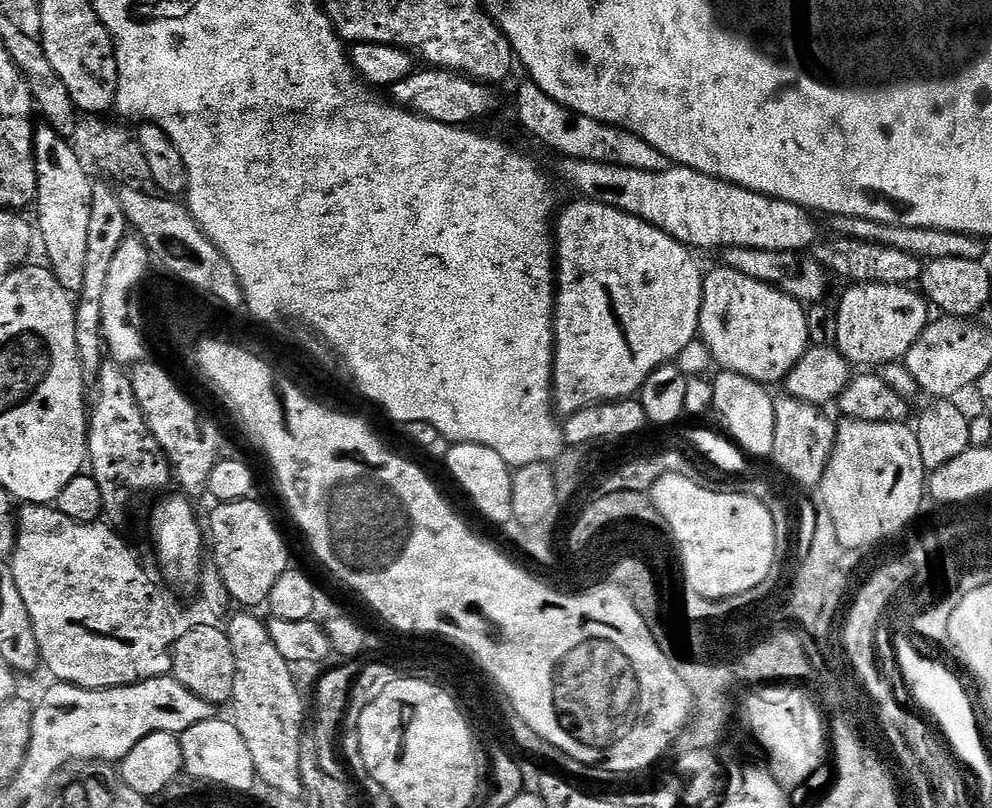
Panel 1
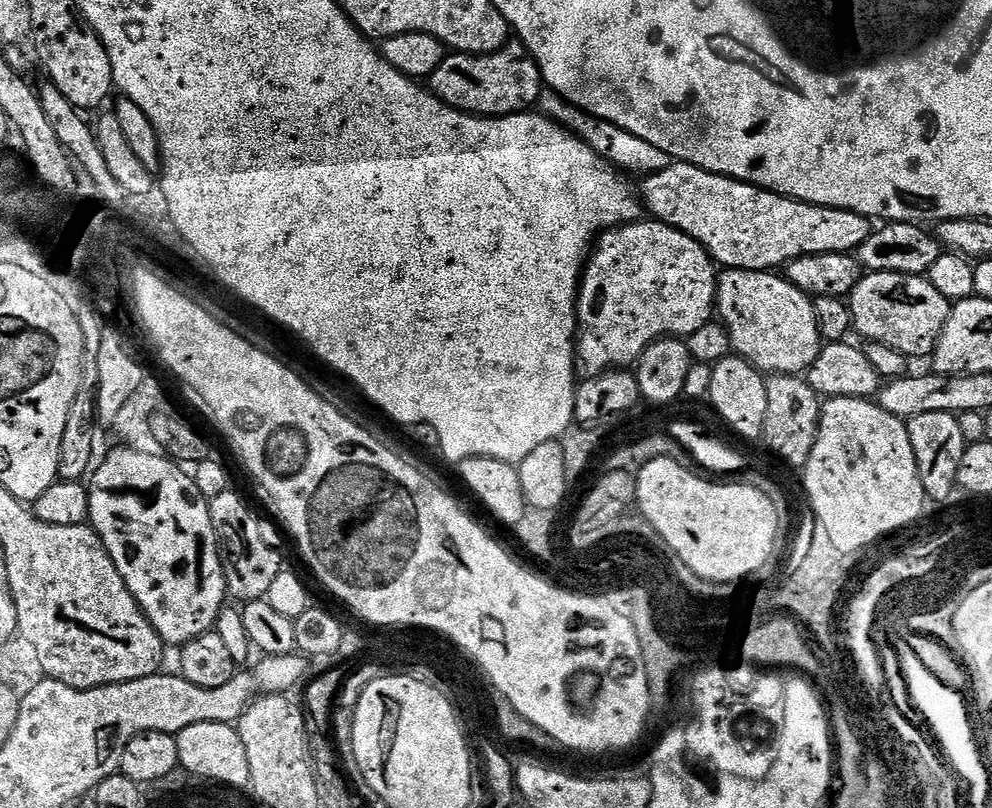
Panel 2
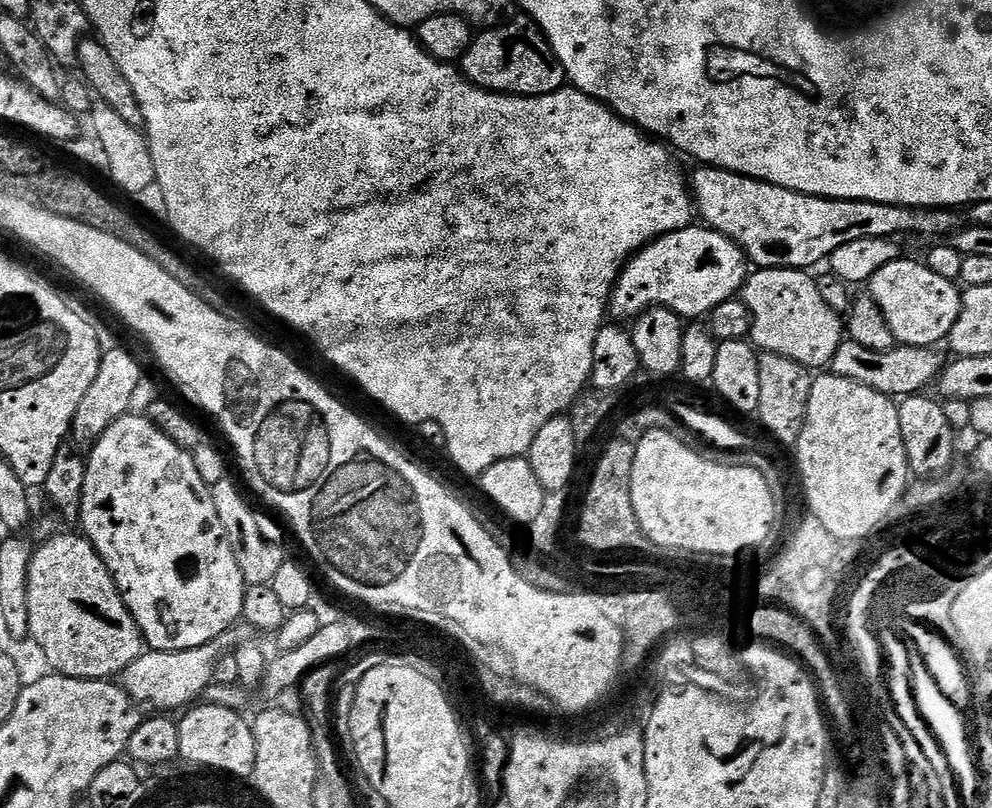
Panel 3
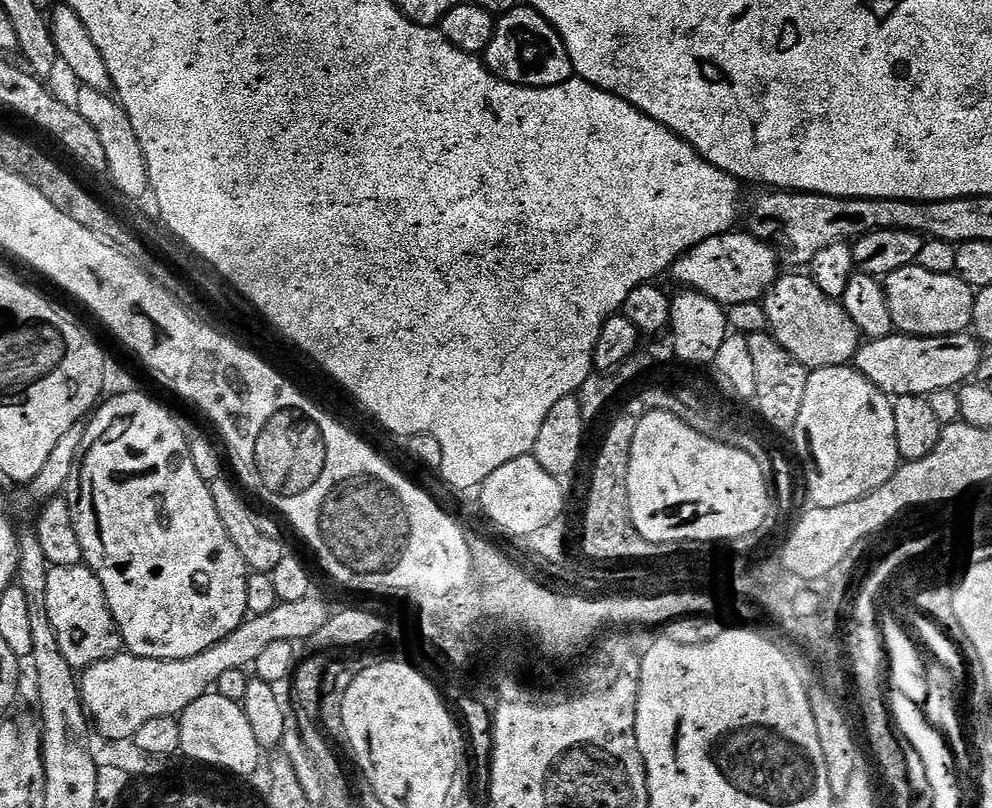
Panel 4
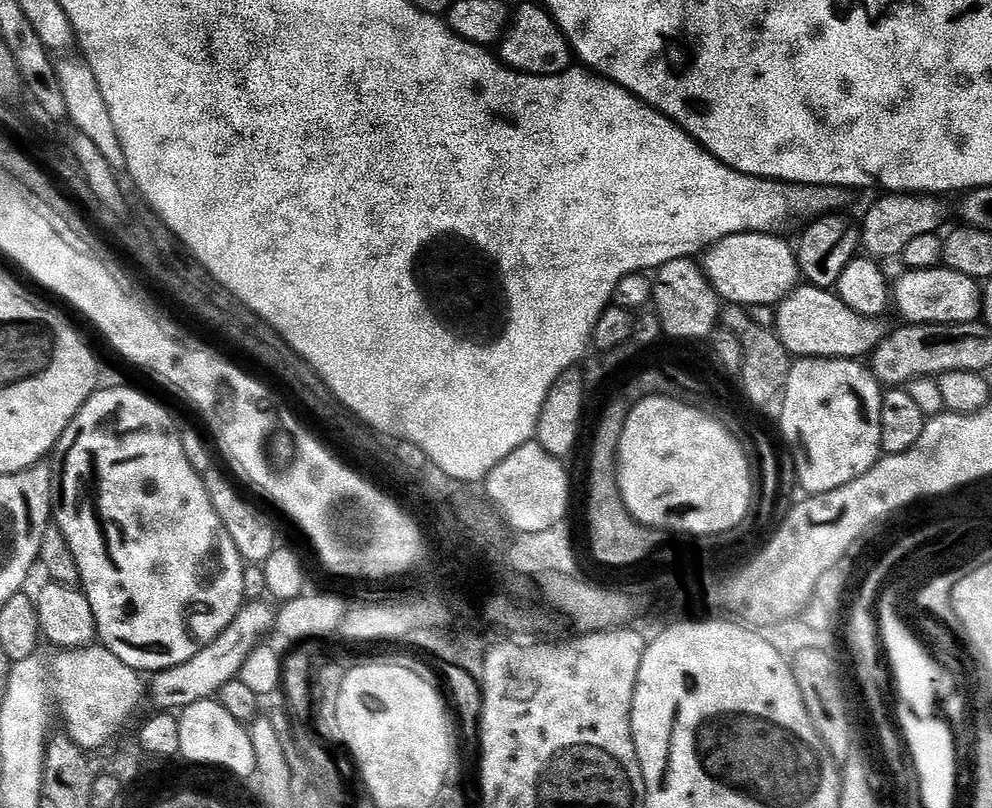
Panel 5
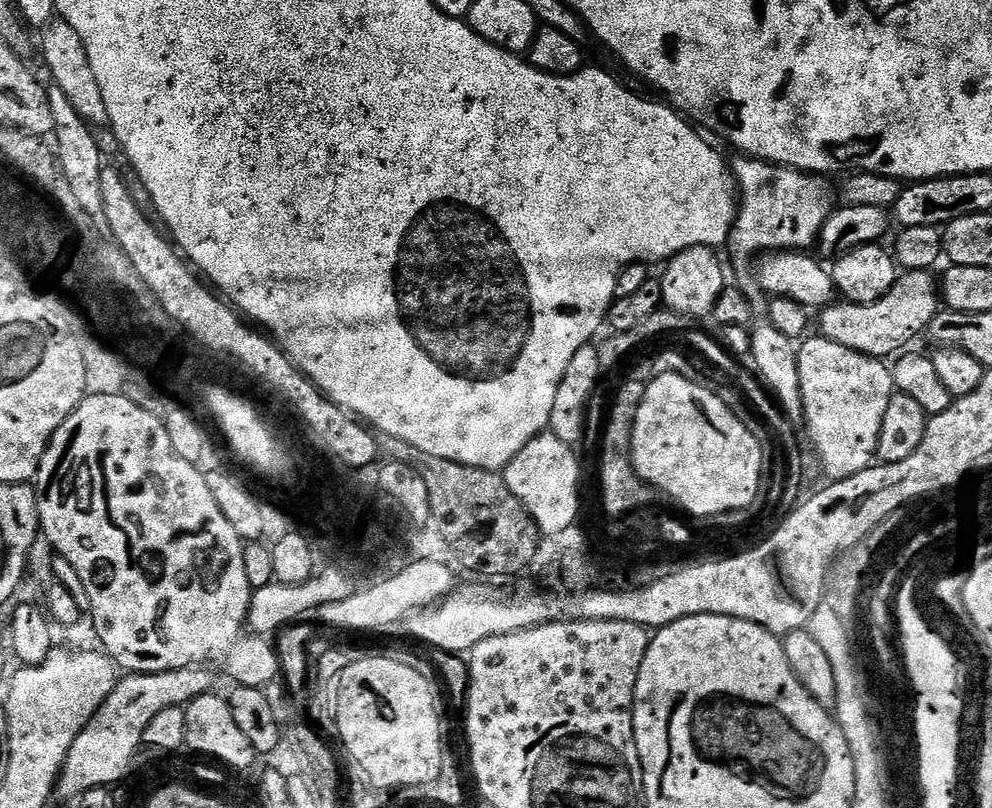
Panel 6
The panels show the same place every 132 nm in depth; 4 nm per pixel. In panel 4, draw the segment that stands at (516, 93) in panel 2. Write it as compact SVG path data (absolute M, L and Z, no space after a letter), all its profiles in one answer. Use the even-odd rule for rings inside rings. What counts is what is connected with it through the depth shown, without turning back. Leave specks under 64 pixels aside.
M517 6L496 20L496 29L482 59L499 80L523 88L549 88L573 79L572 59L556 28L533 8Z

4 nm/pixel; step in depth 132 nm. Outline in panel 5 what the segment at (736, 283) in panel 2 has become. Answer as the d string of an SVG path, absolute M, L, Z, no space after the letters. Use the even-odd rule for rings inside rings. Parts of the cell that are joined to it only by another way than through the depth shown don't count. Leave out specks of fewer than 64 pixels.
M797 287L780 301L776 308L776 320L776 335L796 358L821 356L831 360L860 360L871 357L886 337L883 319L850 310L850 306L846 306L835 291L826 288Z

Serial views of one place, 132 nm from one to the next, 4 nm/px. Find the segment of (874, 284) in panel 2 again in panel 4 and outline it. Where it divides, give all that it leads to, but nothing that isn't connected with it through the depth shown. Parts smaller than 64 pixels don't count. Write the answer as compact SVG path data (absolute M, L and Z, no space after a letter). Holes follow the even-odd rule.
M918 267L903 268L883 277L893 329L906 336L958 334L972 328L976 292L955 274L930 274Z

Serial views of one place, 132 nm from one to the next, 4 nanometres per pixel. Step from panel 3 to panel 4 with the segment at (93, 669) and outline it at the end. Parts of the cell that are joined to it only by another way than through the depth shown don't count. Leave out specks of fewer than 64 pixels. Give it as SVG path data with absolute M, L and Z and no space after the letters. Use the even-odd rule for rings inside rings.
M84 564L78 566L62 566L61 568L49 567L49 582L47 583L46 605L49 610L50 626L57 635L58 646L66 661L75 670L89 668L103 660L108 660L121 651L122 641L116 630L116 623L110 614L110 606L106 602L106 594L102 590L102 582L98 582L95 574Z

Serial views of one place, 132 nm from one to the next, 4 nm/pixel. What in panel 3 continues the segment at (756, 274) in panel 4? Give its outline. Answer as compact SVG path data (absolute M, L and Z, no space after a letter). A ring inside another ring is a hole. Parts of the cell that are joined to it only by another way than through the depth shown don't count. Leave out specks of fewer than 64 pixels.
M696 227L660 236L630 257L608 300L613 321L632 322L646 309L658 307L668 308L681 318L704 318L714 306L733 299L743 289L750 275L750 264L743 250L731 238L710 227Z

